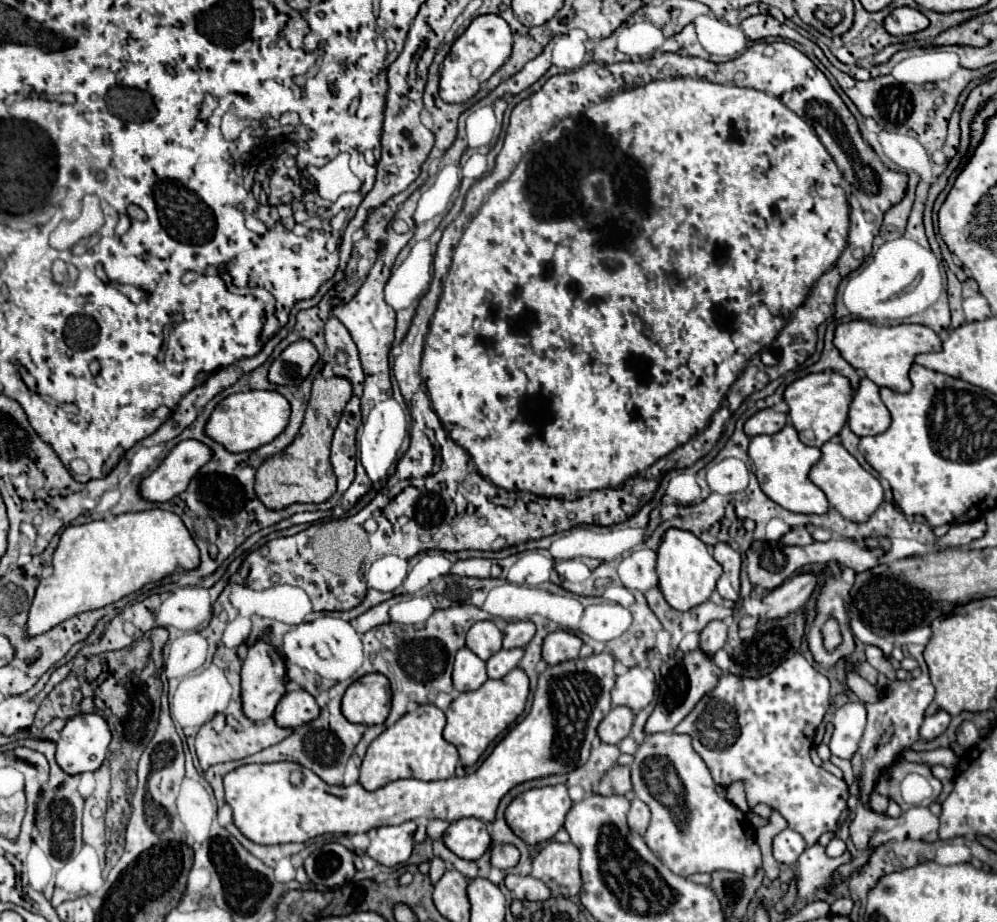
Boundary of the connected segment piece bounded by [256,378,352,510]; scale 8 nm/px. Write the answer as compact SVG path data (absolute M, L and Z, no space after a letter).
M316 378L306 416L298 438L280 454L268 458L256 472L256 496L268 510L282 510L296 502L326 502L336 492L336 478L330 466L330 442L344 406L352 398L346 378Z

